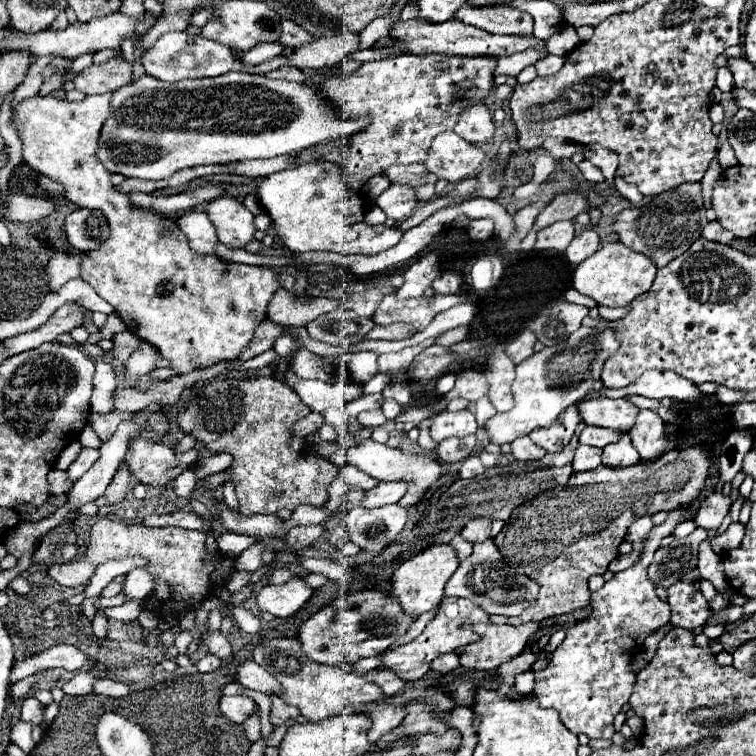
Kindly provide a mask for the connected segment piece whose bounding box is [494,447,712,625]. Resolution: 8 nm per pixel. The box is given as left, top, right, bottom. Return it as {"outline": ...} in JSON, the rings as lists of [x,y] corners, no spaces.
{"outline":[[[688,447],[666,453],[666,457],[658,459],[654,465],[650,465],[650,469],[642,469],[642,465],[634,465],[630,469],[610,469],[600,465],[598,469],[592,471],[572,473],[566,485],[556,485],[554,489],[544,491],[538,497],[516,507],[494,541],[506,563],[538,581],[540,599],[538,603],[532,605],[532,609],[526,609],[518,617],[510,617],[508,623],[510,625],[524,625],[530,621],[540,623],[542,619],[586,607],[590,597],[588,577],[594,573],[606,573],[608,563],[618,555],[618,545],[624,541],[626,529],[638,517],[690,505],[700,495],[704,481],[710,475],[710,463],[712,463],[710,451],[702,447]]]}

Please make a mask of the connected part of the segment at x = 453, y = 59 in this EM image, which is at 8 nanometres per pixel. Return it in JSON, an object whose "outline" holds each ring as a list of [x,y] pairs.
{"outline":[[[396,55],[396,57],[384,57],[380,61],[370,61],[364,63],[356,73],[350,77],[326,77],[322,83],[322,93],[324,97],[330,99],[332,105],[340,107],[346,117],[362,117],[370,113],[372,123],[370,129],[364,129],[362,133],[356,133],[350,137],[350,149],[348,149],[348,159],[342,165],[344,177],[352,175],[380,175],[384,173],[390,165],[402,163],[410,165],[416,161],[426,161],[428,149],[432,139],[446,131],[452,129],[458,123],[460,113],[470,107],[482,103],[494,87],[494,71],[496,71],[496,59],[494,57],[458,57],[458,55]]]}

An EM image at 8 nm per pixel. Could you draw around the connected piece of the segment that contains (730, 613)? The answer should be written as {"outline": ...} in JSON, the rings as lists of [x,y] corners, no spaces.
{"outline":[[[730,605],[730,607],[726,607],[724,611],[712,611],[714,615],[716,613],[726,613],[726,621],[728,623],[736,623],[736,621],[740,621],[746,613],[744,613],[744,609],[742,607],[738,607],[738,605]]]}

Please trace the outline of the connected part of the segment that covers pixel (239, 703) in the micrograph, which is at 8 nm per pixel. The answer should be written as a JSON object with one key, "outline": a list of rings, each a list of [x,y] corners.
{"outline":[[[222,697],[220,709],[232,723],[244,723],[256,711],[256,703],[250,697]]]}

